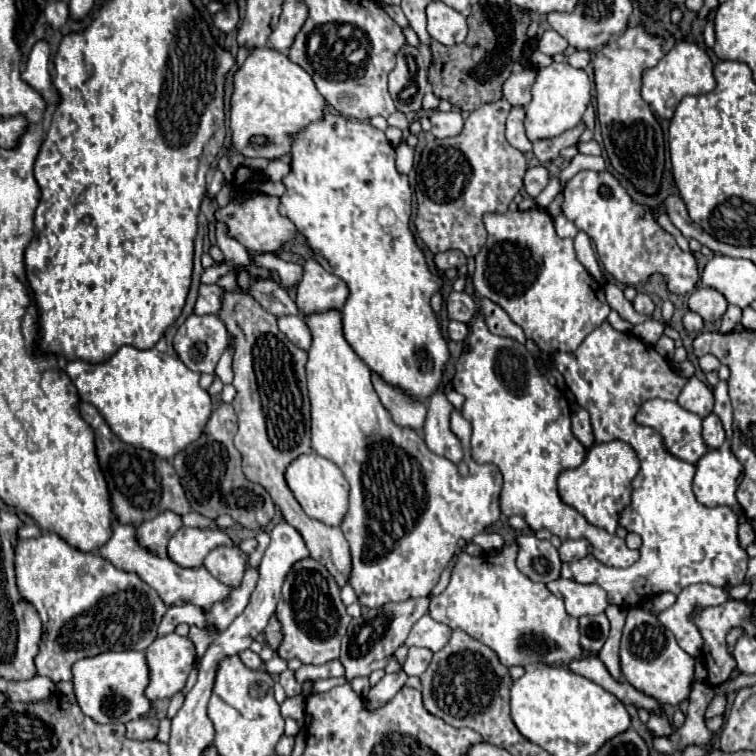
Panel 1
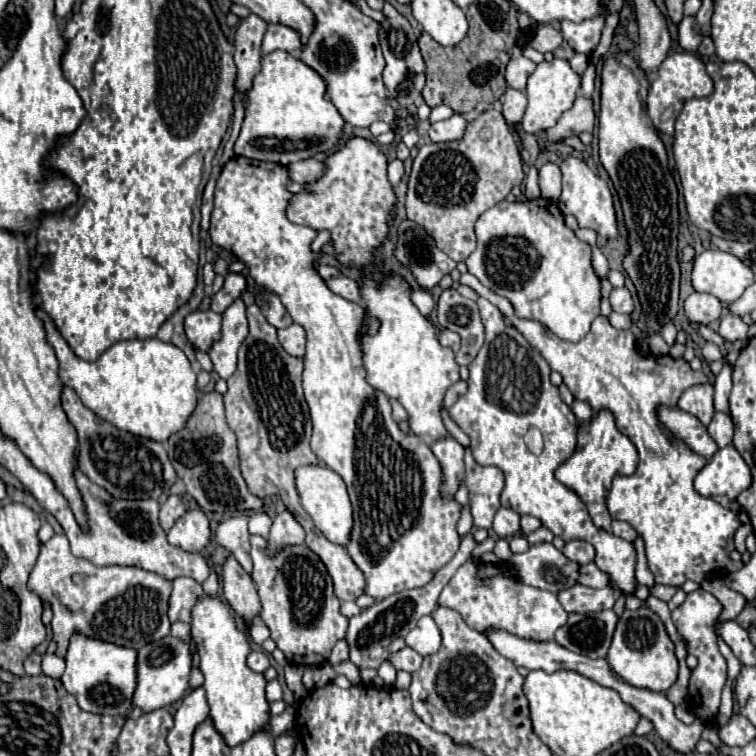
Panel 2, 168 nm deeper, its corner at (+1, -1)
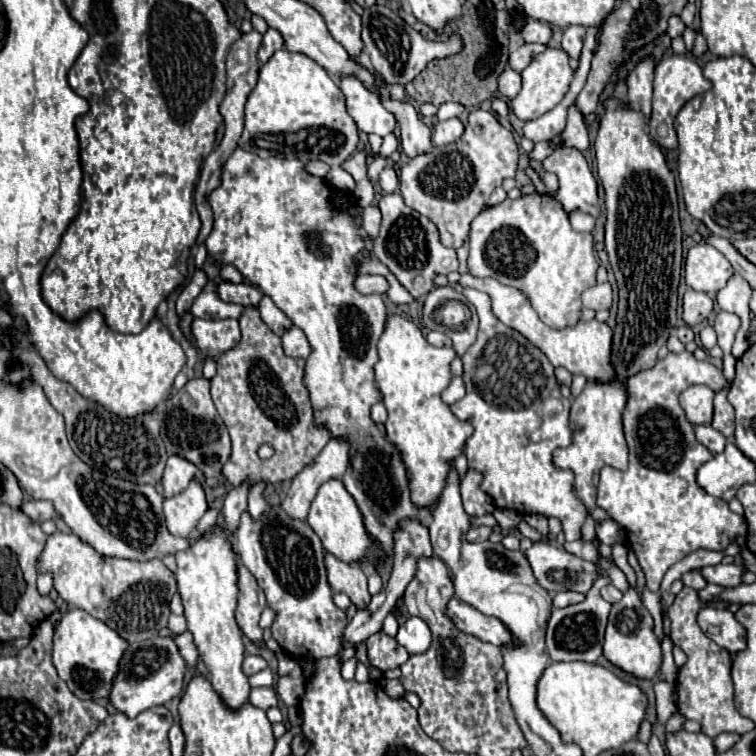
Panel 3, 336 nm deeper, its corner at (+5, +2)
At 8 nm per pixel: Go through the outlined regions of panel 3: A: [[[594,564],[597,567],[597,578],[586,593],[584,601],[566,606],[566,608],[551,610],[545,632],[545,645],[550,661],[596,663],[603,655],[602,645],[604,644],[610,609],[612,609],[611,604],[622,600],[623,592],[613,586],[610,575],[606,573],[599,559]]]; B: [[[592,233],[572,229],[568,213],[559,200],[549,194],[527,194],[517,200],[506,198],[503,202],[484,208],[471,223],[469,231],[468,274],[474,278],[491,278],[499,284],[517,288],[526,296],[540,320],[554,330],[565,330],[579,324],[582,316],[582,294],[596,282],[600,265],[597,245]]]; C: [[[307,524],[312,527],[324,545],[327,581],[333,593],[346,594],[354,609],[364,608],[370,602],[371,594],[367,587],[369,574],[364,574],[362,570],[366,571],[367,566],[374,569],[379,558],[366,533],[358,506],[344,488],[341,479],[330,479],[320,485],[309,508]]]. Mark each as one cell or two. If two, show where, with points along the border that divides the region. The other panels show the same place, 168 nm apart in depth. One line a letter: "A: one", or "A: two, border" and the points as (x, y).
A: two, border (611, 583), (604, 585), (600, 589), (600, 596), (610, 605)
B: one
C: two, border (325, 552), (333, 553), (346, 562), (358, 562), (364, 568)

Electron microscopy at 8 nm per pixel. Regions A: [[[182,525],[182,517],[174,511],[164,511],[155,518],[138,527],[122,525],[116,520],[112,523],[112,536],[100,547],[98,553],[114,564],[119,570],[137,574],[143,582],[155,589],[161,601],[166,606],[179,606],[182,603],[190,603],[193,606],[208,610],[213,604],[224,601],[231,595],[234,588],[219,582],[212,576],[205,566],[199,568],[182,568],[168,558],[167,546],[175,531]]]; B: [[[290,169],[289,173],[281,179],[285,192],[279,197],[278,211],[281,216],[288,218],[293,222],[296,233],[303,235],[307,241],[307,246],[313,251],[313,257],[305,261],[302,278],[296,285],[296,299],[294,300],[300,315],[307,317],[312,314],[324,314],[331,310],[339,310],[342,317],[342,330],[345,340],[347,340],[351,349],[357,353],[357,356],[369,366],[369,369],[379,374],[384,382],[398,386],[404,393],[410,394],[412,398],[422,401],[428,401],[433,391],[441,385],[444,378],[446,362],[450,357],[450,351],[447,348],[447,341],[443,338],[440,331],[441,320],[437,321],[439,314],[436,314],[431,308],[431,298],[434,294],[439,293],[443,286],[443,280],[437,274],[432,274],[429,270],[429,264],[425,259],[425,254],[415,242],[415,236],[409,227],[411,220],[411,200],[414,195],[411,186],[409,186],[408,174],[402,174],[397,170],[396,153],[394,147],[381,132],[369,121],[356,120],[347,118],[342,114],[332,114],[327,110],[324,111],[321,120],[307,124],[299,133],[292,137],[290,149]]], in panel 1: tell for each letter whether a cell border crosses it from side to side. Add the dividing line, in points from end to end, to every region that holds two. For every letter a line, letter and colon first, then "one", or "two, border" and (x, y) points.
A: two, border (136, 527), (135, 538), (141, 546), (159, 557), (167, 557)
B: two, border (312, 258), (324, 269), (336, 275), (346, 285), (348, 294), (340, 311)

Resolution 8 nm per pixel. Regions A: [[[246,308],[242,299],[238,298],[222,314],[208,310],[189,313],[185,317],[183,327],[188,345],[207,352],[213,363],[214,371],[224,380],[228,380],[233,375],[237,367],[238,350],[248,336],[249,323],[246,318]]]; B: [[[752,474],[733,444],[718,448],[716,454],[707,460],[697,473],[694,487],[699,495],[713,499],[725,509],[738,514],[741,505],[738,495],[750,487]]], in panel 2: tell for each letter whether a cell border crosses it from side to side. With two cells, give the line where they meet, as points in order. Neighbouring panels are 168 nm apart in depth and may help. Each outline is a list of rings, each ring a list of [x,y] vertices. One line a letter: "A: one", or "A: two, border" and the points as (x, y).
A: two, border (222, 314), (220, 336), (211, 343), (207, 352)
B: one

